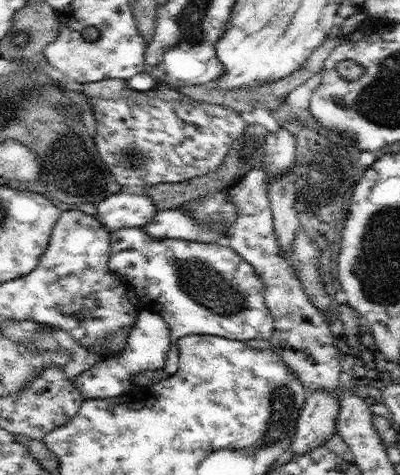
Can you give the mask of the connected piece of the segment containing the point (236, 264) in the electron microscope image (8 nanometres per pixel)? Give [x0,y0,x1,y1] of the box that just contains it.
[110,227,274,374]

